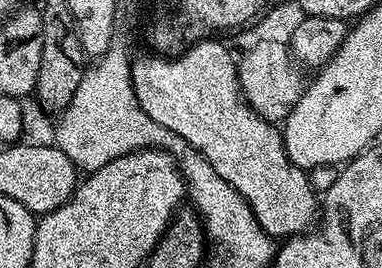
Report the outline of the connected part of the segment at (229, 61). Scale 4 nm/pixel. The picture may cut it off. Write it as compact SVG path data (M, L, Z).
M222 40L196 41L178 55L168 56L171 57L168 61L163 55L134 58L131 61L131 82L137 103L141 103L141 111L145 111L153 123L161 123L161 127L181 135L181 139L192 145L207 160L209 167L221 175L221 179L230 183L247 200L259 226L271 238L286 239L306 233L316 224L321 209L320 198L307 178L308 170L297 167L288 159L280 126L266 121L248 105L239 88L236 58L231 58L230 51L219 41Z

